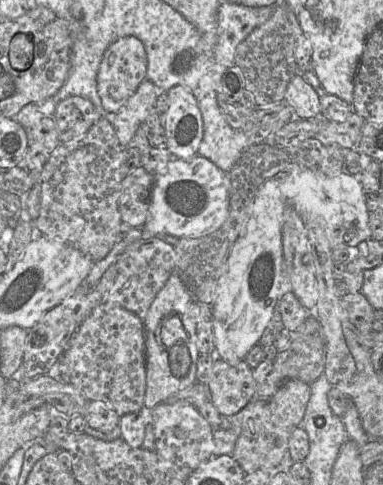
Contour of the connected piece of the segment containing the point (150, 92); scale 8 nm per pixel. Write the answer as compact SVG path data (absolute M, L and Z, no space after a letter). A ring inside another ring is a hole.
M149 79L143 81L126 104L113 116L111 122L122 147L128 147L138 126L156 106L158 88Z

